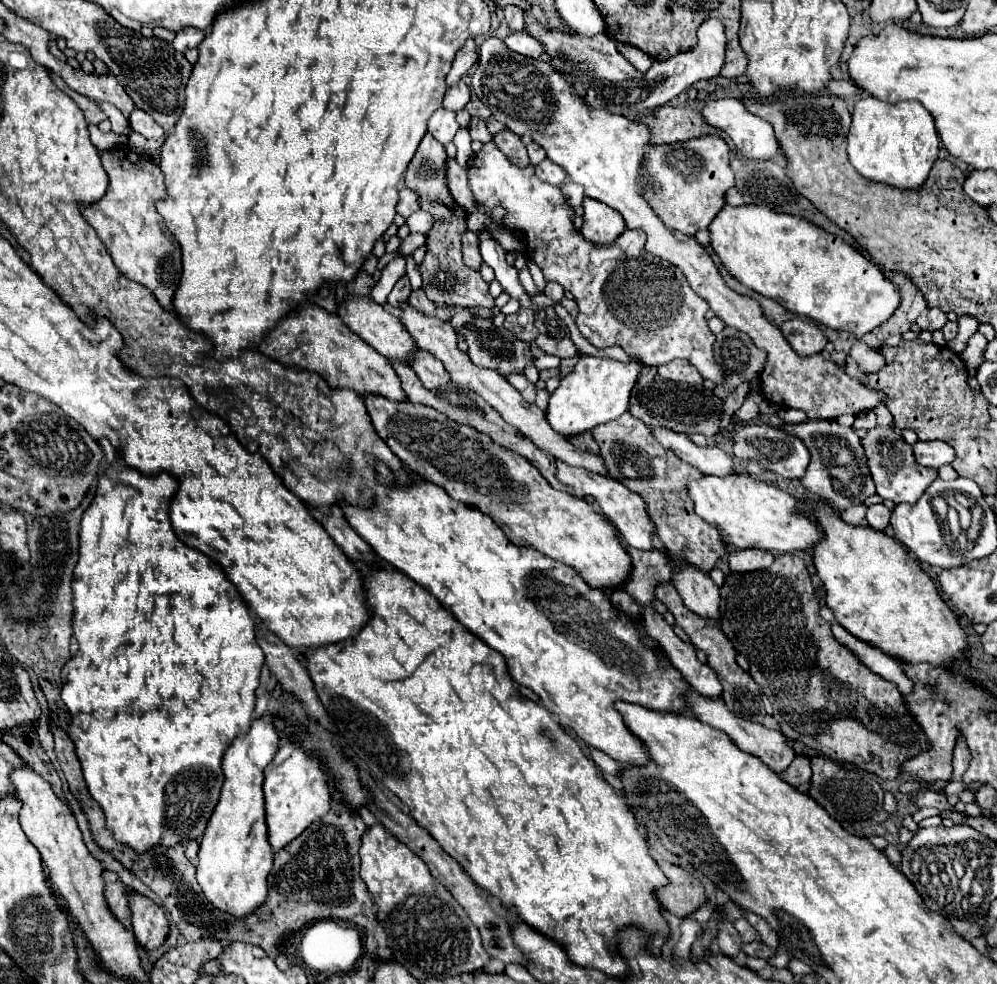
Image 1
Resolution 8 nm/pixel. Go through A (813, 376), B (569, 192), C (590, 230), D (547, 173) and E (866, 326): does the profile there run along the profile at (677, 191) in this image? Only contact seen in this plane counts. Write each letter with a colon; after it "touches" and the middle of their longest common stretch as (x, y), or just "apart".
A: touches (653, 206)
B: apart
C: apart
D: apart
E: touches (716, 215)

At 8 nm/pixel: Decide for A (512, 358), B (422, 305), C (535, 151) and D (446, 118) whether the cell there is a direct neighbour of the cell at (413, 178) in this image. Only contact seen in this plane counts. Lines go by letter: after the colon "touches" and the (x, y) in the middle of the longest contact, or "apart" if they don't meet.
A: touches (453, 303)
B: touches (428, 297)
C: apart
D: touches (436, 139)

